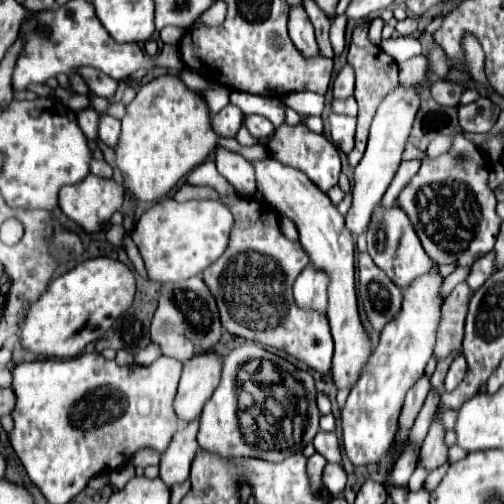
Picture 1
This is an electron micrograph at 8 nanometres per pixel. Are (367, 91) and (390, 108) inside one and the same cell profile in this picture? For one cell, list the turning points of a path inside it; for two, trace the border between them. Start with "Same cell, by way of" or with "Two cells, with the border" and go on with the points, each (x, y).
Two cells, with the border (352, 170), (360, 163), (366, 151), (369, 129), (378, 106), (399, 85)

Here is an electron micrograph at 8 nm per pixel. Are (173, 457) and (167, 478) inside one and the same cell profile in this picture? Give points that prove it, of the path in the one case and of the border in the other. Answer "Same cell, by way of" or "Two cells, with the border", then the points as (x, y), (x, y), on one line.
Same cell, by way of (164, 473)

